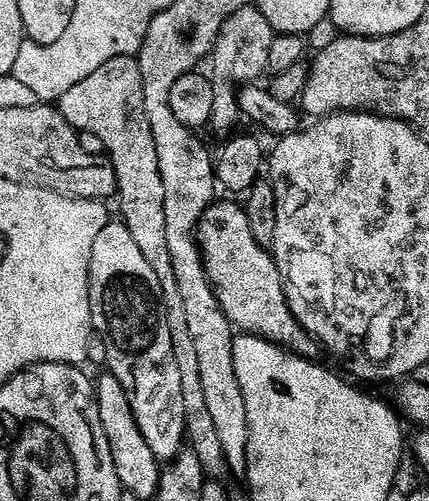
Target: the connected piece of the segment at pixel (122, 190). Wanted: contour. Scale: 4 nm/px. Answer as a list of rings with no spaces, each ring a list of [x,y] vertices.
[[[132,55],[111,58],[111,62],[99,66],[95,74],[83,78],[79,86],[71,86],[59,101],[63,118],[78,133],[96,134],[105,147],[108,159],[117,171],[116,195],[121,196],[120,219],[131,230],[143,258],[155,270],[159,286],[165,295],[165,309],[171,326],[171,346],[175,346],[175,362],[179,362],[179,374],[183,378],[183,410],[185,411],[185,435],[191,451],[199,458],[203,470],[210,477],[226,475],[227,465],[215,421],[207,410],[203,394],[203,378],[199,378],[199,357],[195,354],[195,342],[191,342],[191,330],[187,327],[187,309],[179,295],[179,282],[175,279],[175,265],[171,262],[171,250],[167,250],[167,190],[163,190],[163,174],[159,170],[159,153],[155,150],[155,134],[151,134],[151,122],[147,122],[147,110],[143,98],[143,74],[141,61]]]

